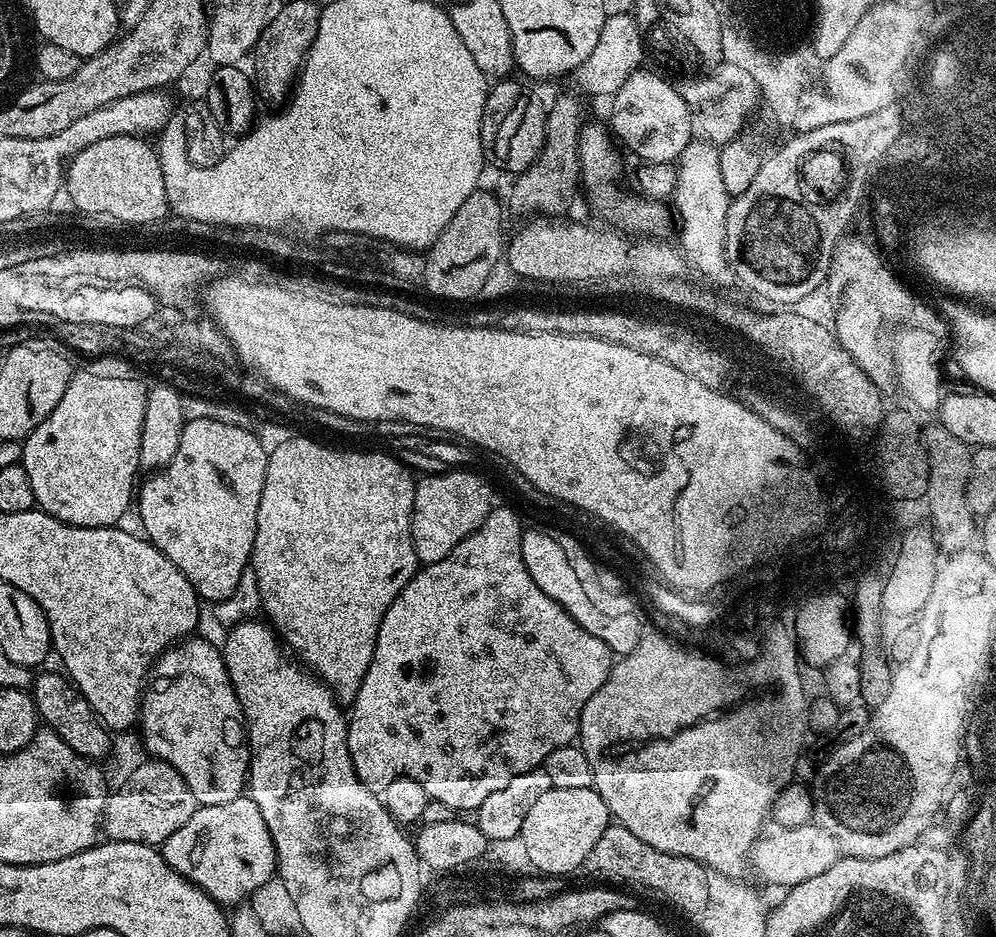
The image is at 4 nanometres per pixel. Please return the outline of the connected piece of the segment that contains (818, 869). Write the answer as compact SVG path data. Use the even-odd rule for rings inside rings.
M814 824L801 828L782 828L761 835L752 846L750 853L750 868L756 871L760 880L773 884L779 890L787 890L806 882L806 878L818 878L841 859L842 853L829 836L824 834Z

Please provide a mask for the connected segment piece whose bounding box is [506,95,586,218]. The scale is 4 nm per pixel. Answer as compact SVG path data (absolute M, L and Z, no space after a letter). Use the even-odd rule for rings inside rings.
M560 96L547 109L544 145L534 163L513 179L516 181L512 184L512 197L506 200L509 209L512 207L516 212L555 218L565 215L563 212L567 210L568 203L576 192L576 184L578 188L581 183L580 159L577 156L578 138L586 117L584 104L579 100L581 97L576 96Z

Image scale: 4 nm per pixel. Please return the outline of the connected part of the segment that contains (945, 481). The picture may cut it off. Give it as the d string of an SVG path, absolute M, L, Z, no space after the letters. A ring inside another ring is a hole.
M933 426L923 429L922 443L928 453L928 512L932 515L930 528L935 533L939 551L944 554L963 552L973 543L978 532L978 524L966 502L968 468L972 465L969 445L963 444L954 434L944 428Z

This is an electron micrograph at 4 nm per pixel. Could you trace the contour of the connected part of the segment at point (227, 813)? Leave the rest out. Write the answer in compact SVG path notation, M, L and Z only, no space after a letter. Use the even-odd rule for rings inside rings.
M247 794L234 798L234 802L222 802L222 806L197 806L194 814L190 814L190 819L178 830L174 830L170 838L166 838L162 851L166 862L174 871L185 876L191 884L196 884L221 906L236 906L247 901L253 893L264 888L278 872L276 847L270 838L270 830L266 830L266 822L258 806L254 806L252 797Z

